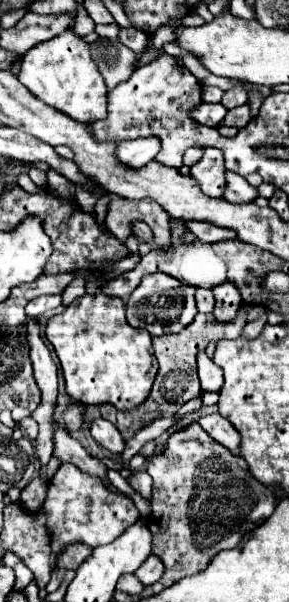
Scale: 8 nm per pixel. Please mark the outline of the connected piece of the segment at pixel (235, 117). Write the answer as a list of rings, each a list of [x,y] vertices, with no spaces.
[[[239,106],[239,108],[233,108],[227,112],[223,124],[225,126],[235,126],[235,128],[245,128],[247,122],[251,120],[251,114],[249,114],[249,106]]]

